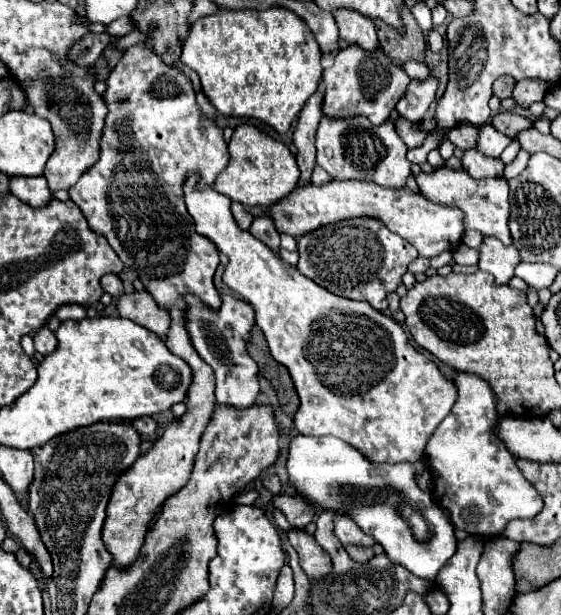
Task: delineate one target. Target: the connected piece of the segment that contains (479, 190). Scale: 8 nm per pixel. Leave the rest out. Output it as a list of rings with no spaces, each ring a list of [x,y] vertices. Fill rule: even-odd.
[[[446,165],[432,169],[430,173],[420,171],[416,175],[416,183],[426,195],[426,199],[442,205],[454,205],[460,207],[466,215],[464,227],[476,229],[482,235],[492,235],[500,239],[504,245],[512,245],[510,229],[508,229],[508,217],[510,217],[510,203],[508,203],[508,183],[504,177],[486,177],[486,179],[474,179],[464,169],[450,169]]]

